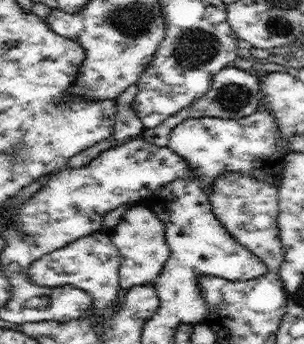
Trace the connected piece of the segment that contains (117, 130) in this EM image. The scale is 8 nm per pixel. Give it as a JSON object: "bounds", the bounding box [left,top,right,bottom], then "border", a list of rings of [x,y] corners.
{"bounds":[113,84,142,141],"border":[[[136,84],[130,85],[115,99],[117,112],[113,137],[118,141],[131,140],[142,135],[142,123],[132,105],[136,92],[138,92]]]}

